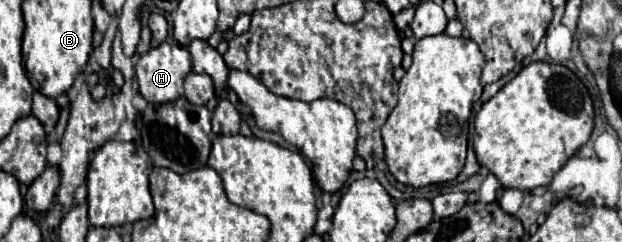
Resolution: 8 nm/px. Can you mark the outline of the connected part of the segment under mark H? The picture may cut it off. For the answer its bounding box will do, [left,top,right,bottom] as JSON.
[135,43,191,103]

